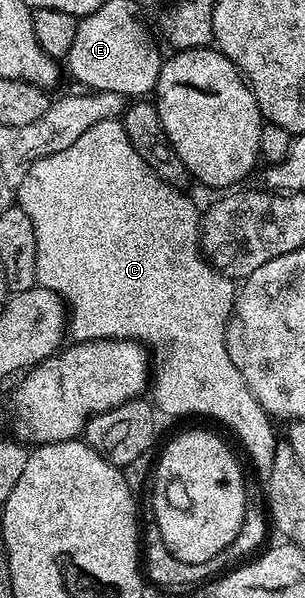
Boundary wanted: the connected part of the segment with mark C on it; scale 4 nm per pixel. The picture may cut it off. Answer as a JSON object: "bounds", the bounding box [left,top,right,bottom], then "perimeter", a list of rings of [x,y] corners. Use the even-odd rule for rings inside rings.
{"bounds":[18,119,278,478],"perimeter":[[[117,119],[106,123],[94,123],[86,135],[74,139],[66,151],[58,151],[33,161],[28,174],[22,179],[18,194],[18,204],[26,215],[30,215],[30,223],[34,223],[34,239],[38,243],[36,256],[36,283],[41,289],[49,289],[52,293],[67,302],[66,309],[70,314],[70,333],[77,342],[81,341],[135,341],[150,350],[150,397],[155,408],[168,417],[213,417],[221,421],[238,440],[244,444],[248,457],[254,468],[260,472],[261,478],[268,478],[270,467],[274,463],[274,451],[278,444],[273,418],[269,416],[258,399],[252,393],[247,380],[243,378],[234,360],[230,359],[227,350],[227,327],[235,307],[238,285],[231,277],[227,277],[221,269],[215,269],[211,261],[204,255],[202,248],[202,213],[196,210],[194,202],[188,198],[187,192],[166,184],[134,151],[134,143],[130,143],[130,135],[126,135],[123,120]]]}

